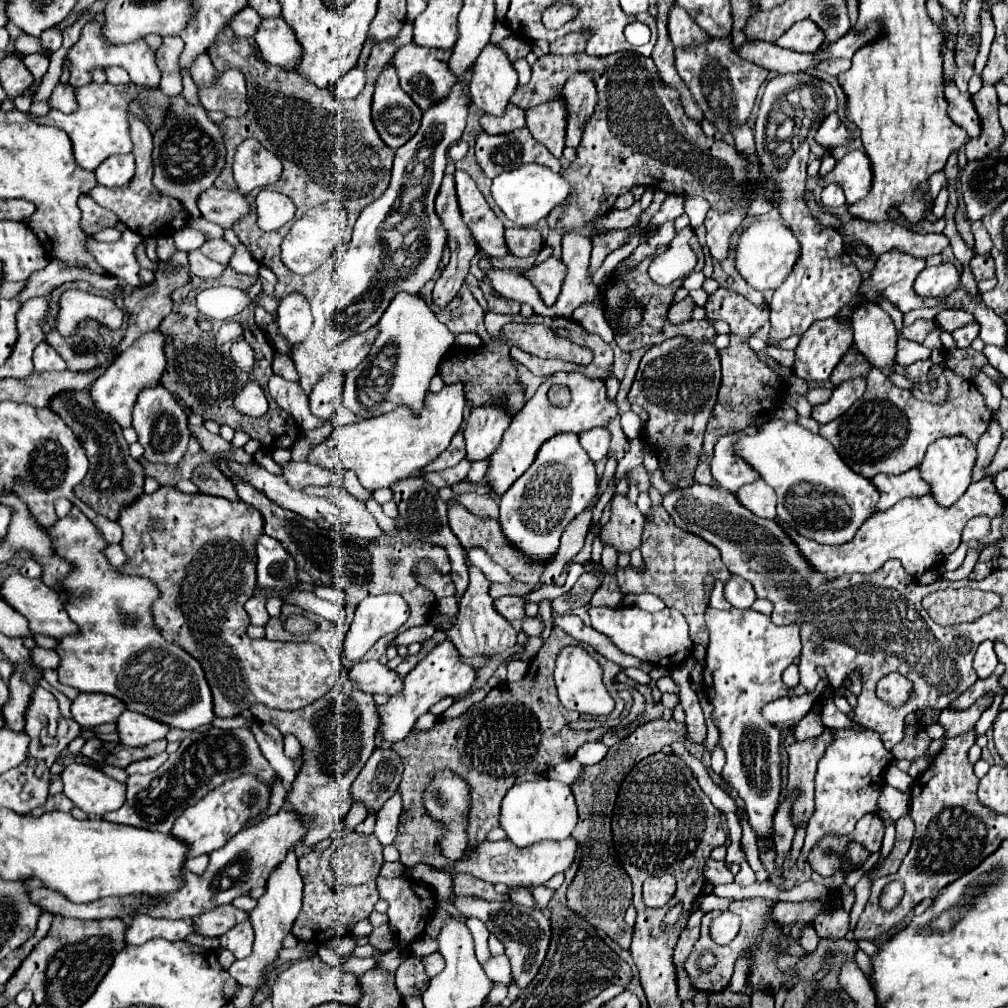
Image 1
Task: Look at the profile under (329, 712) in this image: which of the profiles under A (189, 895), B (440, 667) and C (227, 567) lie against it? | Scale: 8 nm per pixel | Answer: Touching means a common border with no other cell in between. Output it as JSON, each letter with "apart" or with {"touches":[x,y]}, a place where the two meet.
{"A":{"touches":[299,812]},"B":{"touches":[379,718]},"C":{"touches":[277,708]}}

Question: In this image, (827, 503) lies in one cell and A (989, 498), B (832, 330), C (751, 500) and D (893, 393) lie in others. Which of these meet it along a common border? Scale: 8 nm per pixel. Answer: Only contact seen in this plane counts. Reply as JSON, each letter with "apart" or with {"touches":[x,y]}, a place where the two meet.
{"A":{"touches":[824,543]},"B":"apart","C":{"touches":[775,494]},"D":{"touches":[843,458]}}

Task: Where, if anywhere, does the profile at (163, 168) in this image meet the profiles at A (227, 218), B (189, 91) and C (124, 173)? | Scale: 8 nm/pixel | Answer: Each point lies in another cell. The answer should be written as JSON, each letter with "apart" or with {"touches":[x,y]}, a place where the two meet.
{"A":{"touches":[199,199]},"B":{"touches":[188,103]},"C":"apart"}

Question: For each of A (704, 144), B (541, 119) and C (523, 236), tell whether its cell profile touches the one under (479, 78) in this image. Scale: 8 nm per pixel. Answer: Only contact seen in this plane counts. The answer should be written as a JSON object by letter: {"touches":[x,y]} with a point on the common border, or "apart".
{"A":{"touches":[513,93]},"B":"apart","C":"apart"}

